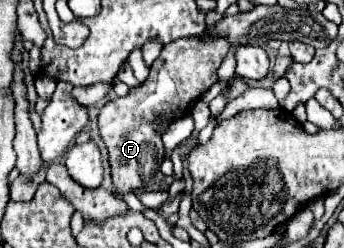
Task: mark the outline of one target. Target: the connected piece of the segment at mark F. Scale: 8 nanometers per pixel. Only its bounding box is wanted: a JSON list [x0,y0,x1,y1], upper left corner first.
[99,38,229,192]

